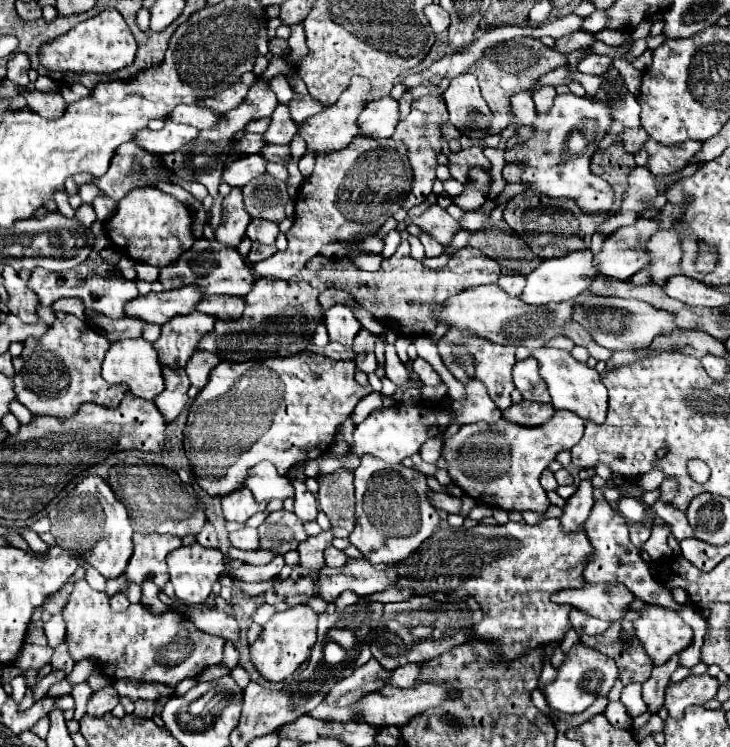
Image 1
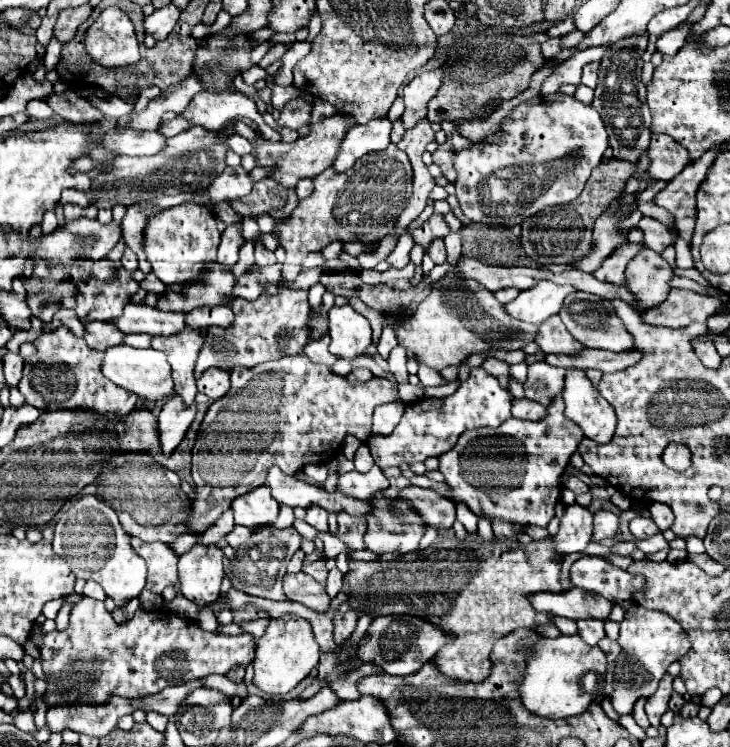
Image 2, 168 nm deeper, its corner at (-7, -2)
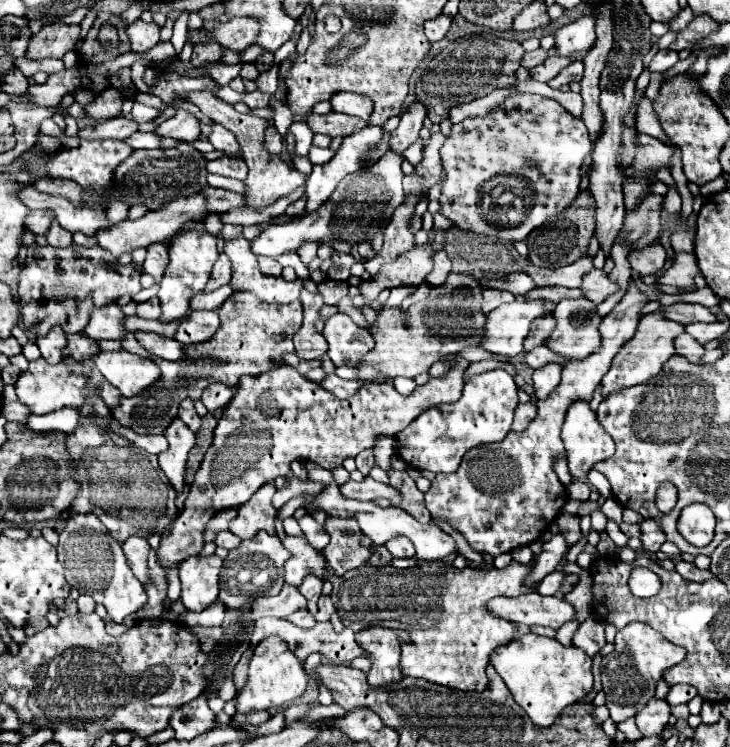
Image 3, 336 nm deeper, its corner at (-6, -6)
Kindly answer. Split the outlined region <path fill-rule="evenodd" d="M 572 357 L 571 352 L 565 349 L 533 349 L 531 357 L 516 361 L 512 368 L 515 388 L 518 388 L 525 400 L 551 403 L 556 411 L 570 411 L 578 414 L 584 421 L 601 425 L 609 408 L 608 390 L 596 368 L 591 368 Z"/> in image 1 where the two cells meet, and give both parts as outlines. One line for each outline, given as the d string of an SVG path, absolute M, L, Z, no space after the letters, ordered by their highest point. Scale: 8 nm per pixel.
M553 347L533 349L531 357L539 363L540 377L546 382L551 404L556 411L570 411L578 414L584 421L592 421L596 425L603 424L609 408L608 390L596 368L578 362L572 358L571 352L565 349Z
M534 357L516 361L511 373L515 388L518 388L525 400L551 403L546 382L540 377L539 363Z

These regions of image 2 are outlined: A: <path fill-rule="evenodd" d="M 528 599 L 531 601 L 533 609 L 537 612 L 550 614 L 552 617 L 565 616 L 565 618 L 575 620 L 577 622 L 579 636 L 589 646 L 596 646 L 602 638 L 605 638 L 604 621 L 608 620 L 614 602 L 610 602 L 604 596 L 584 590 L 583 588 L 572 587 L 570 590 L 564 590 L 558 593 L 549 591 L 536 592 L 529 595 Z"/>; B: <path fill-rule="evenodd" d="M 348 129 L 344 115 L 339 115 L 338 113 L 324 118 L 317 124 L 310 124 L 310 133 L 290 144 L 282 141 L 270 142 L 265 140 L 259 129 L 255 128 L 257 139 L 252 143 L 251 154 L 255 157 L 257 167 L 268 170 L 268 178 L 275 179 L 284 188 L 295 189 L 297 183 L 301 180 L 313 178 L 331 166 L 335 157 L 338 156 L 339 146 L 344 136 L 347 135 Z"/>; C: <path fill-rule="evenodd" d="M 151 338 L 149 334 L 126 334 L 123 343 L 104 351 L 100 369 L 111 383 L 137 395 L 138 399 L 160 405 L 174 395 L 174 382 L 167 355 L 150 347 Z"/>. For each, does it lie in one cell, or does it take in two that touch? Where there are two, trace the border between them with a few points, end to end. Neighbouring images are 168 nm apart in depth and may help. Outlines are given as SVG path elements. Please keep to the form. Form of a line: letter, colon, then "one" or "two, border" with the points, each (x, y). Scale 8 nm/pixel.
A: two, border (604, 620), (584, 618), (576, 621)
B: one
C: two, border (121, 343), (138, 348), (149, 347)

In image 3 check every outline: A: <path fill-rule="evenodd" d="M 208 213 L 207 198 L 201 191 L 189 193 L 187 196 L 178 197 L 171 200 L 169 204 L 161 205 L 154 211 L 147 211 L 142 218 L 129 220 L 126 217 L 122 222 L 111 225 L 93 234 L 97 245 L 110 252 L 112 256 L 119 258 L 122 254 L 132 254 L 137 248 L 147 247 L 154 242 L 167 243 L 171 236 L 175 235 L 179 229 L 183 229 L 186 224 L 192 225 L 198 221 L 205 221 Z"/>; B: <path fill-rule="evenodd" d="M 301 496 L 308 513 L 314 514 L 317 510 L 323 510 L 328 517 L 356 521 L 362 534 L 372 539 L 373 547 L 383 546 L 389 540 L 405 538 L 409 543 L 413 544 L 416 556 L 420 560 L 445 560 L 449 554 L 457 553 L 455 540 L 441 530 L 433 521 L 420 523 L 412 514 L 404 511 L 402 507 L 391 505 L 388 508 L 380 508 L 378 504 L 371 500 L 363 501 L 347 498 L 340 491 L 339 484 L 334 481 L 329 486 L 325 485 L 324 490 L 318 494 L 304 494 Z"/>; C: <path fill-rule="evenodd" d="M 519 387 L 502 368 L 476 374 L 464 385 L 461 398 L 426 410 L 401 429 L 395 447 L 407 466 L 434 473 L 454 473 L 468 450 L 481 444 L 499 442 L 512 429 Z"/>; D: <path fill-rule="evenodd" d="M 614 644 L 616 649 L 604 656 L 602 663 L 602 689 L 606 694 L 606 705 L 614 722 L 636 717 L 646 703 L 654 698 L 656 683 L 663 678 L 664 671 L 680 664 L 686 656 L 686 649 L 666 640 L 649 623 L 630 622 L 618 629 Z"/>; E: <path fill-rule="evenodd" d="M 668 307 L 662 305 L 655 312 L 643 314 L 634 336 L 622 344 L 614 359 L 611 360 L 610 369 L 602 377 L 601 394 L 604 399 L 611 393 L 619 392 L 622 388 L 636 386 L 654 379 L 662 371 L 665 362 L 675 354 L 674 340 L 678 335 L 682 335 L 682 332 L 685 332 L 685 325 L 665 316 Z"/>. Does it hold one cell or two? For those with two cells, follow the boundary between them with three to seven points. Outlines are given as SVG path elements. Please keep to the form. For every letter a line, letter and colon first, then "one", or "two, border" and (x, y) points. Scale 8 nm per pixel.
A: one
B: one
C: one
D: one
E: one

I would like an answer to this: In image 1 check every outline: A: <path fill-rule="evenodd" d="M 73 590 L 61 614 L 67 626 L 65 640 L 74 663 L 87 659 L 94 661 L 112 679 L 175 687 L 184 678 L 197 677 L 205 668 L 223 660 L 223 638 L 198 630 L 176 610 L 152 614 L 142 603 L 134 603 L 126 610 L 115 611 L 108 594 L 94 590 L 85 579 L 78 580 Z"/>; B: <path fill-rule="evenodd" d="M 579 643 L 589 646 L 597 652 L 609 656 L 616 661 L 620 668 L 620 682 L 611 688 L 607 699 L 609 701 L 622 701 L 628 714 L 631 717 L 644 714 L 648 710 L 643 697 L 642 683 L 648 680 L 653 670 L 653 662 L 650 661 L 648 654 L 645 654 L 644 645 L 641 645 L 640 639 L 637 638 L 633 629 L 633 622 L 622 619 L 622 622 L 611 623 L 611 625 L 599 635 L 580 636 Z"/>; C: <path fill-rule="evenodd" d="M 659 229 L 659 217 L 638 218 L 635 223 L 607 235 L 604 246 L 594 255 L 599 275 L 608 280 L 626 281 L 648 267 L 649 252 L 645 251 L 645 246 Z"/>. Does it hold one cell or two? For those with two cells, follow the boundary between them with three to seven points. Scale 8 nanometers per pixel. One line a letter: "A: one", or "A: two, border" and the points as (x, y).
A: one
B: two, border (640, 685), (637, 682), (629, 683), (620, 692), (620, 700)
C: one

